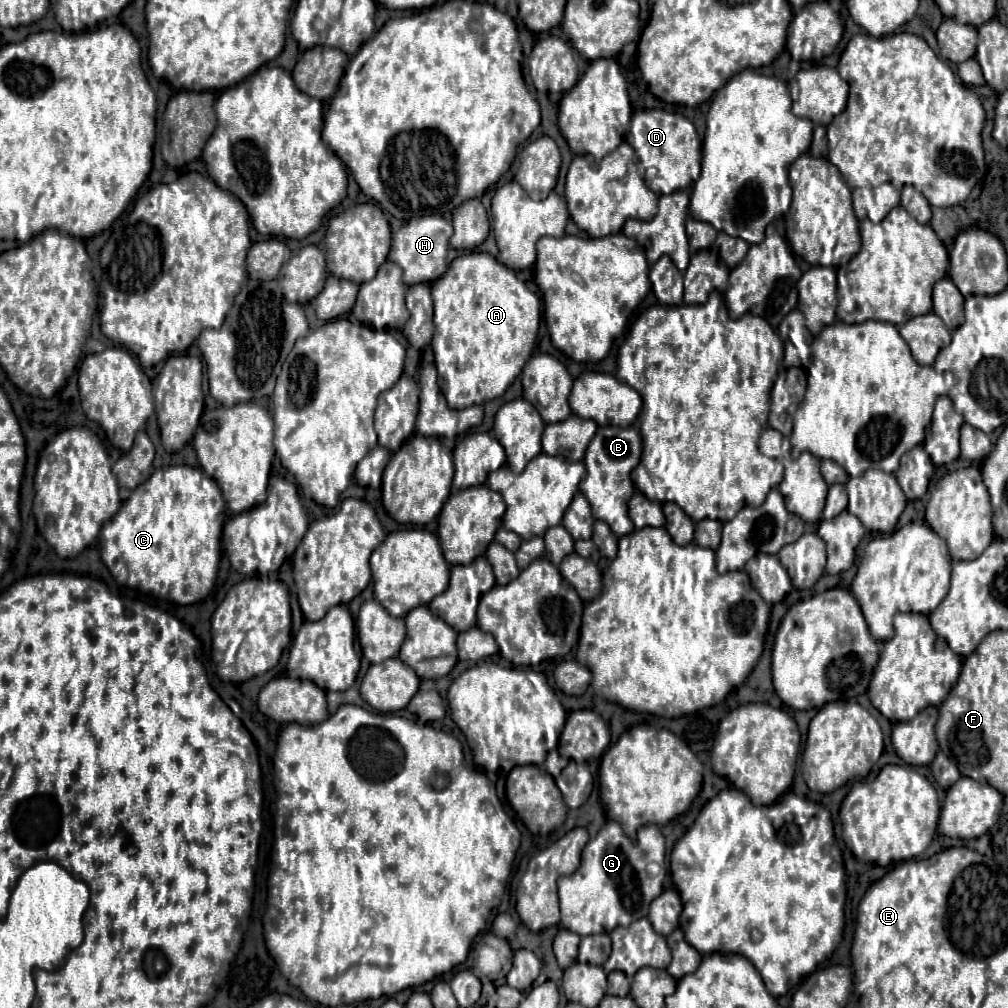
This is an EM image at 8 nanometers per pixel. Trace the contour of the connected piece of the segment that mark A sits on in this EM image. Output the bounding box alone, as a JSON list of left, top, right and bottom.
[432,253,542,409]

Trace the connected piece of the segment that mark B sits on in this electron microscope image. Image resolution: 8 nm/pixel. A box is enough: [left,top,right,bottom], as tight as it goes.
[580,427,642,537]

